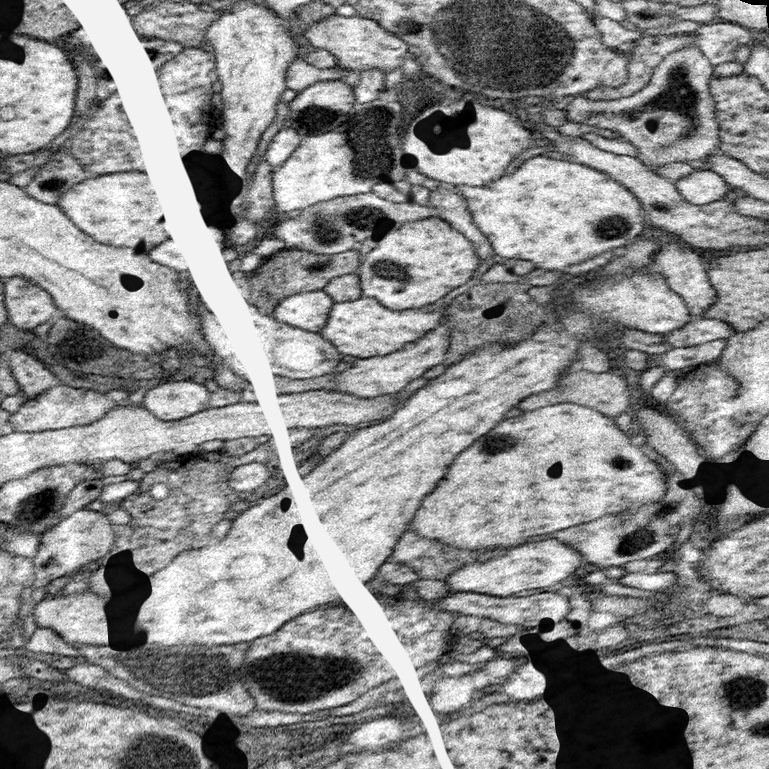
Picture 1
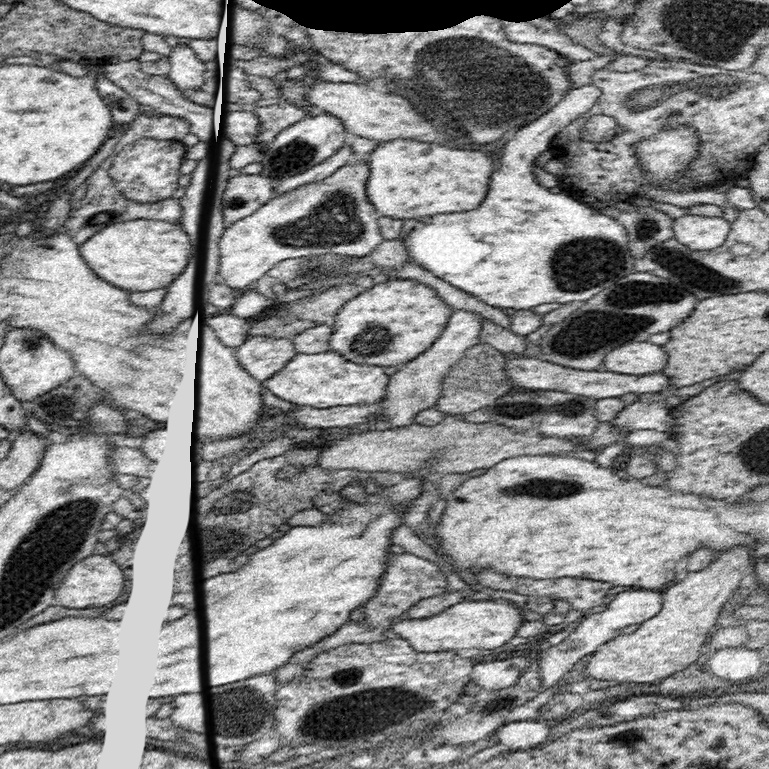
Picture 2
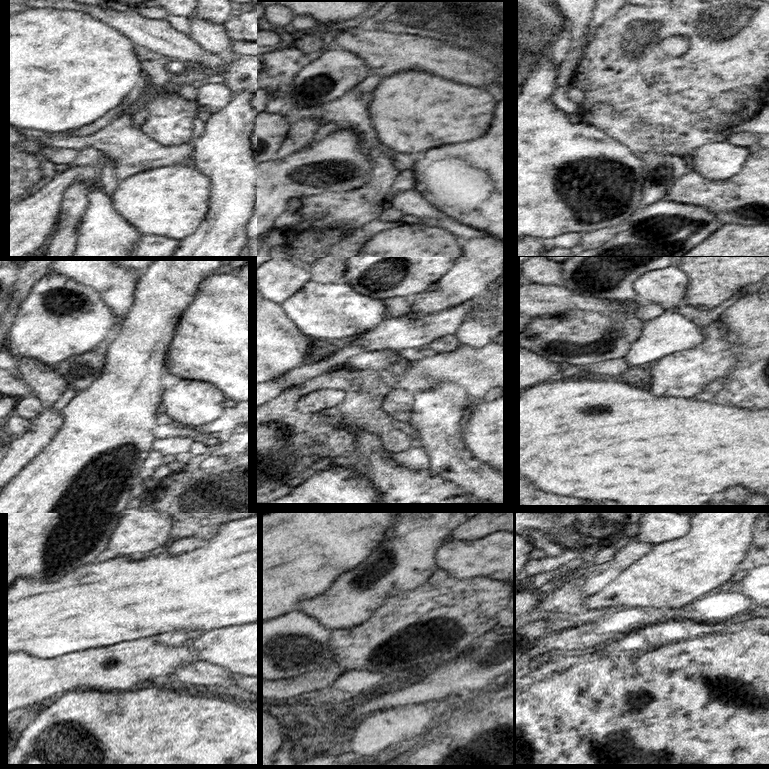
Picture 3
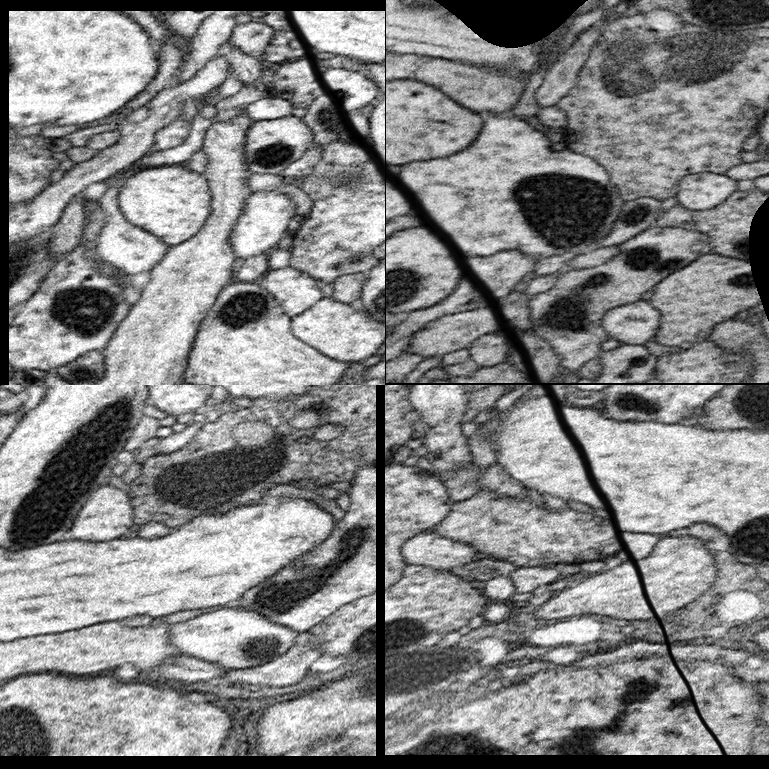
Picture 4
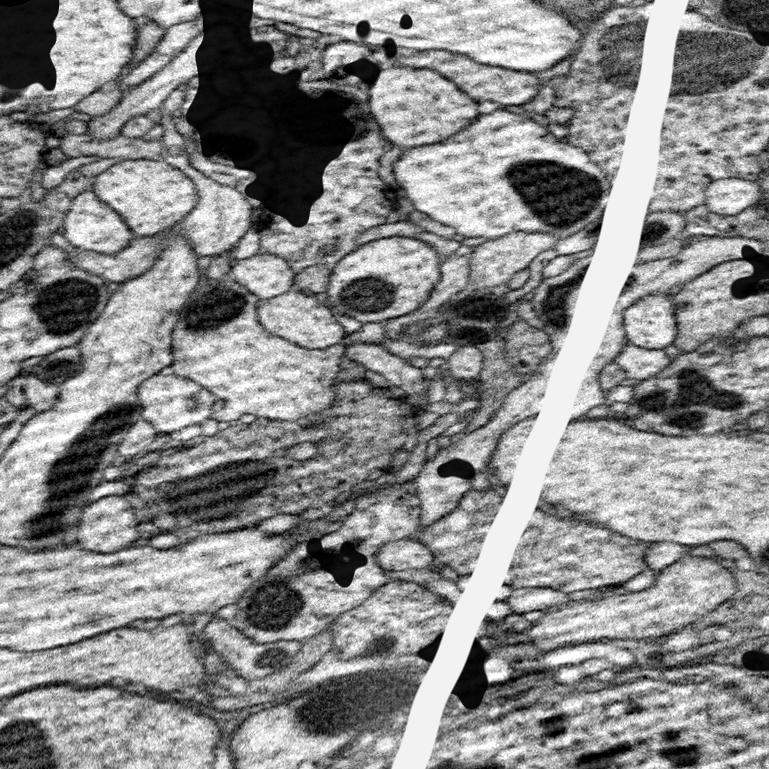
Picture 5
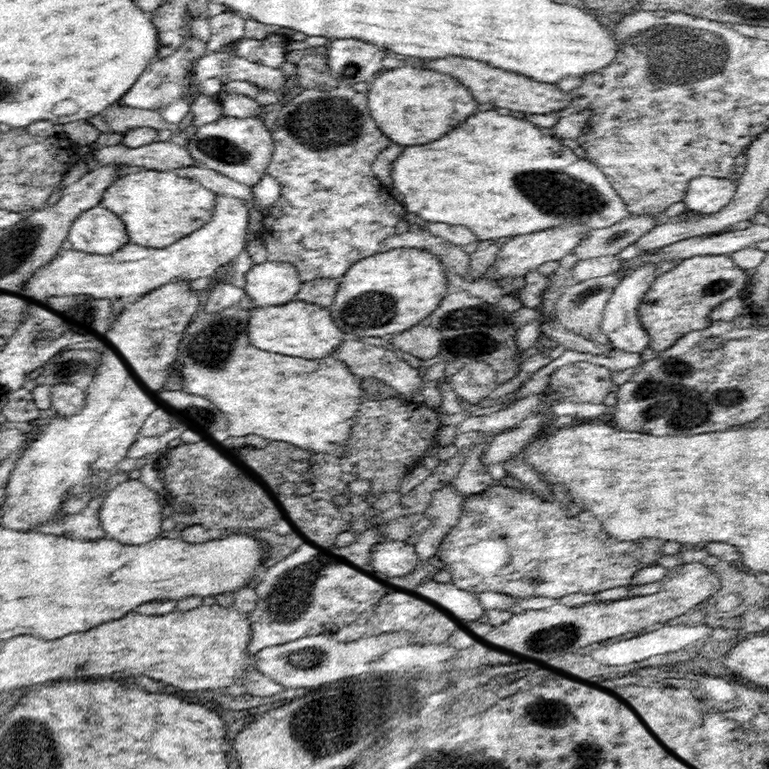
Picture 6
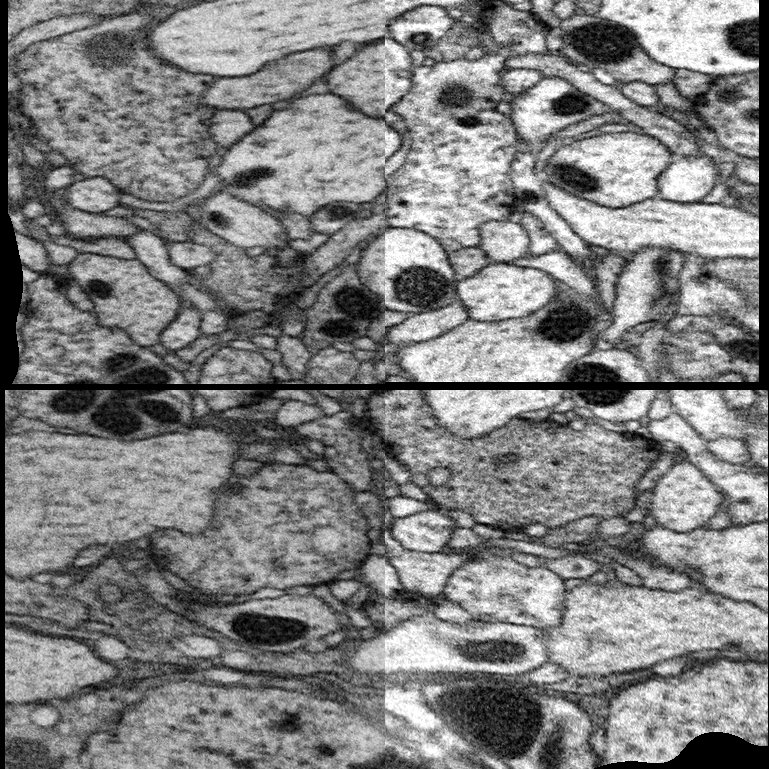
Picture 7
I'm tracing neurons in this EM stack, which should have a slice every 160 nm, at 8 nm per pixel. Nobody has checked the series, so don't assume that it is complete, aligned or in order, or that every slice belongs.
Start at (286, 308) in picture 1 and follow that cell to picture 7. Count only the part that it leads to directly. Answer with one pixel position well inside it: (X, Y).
(503, 241)

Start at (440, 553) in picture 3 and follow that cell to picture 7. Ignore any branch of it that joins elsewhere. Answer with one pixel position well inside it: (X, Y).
(427, 532)

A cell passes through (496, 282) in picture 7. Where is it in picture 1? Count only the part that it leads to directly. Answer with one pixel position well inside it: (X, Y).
(366, 329)

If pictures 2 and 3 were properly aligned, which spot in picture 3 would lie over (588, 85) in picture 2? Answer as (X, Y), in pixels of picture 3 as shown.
(601, 17)

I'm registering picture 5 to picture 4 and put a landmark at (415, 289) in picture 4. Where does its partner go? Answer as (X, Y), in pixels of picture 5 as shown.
(388, 296)

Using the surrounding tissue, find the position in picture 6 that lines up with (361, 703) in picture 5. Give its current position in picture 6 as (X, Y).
(379, 704)

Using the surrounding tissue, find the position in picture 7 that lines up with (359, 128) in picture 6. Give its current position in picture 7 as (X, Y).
(419, 104)

